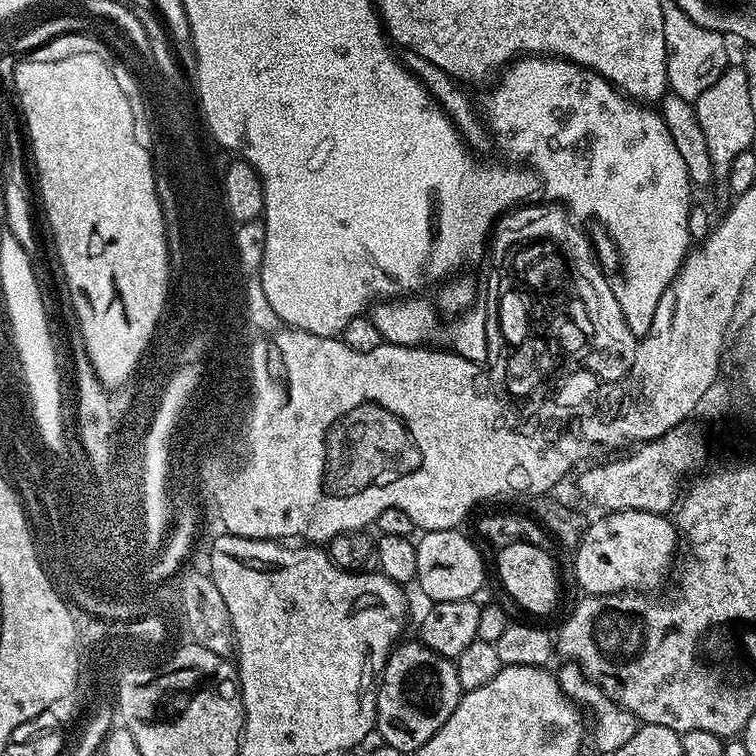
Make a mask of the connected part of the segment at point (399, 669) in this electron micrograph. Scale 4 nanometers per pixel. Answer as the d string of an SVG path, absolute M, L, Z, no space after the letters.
M405 639L388 654L376 686L376 727L385 745L414 754L454 714L462 695L458 670L449 657L430 650L419 639Z

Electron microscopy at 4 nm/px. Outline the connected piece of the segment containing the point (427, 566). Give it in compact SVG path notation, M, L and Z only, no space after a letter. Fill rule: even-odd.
M456 528L446 530L434 530L424 532L421 540L415 541L416 553L418 554L418 570L416 571L415 583L429 596L429 601L441 604L442 602L454 602L455 600L471 600L477 594L476 591L484 584L484 560L476 549L477 541L463 536Z

